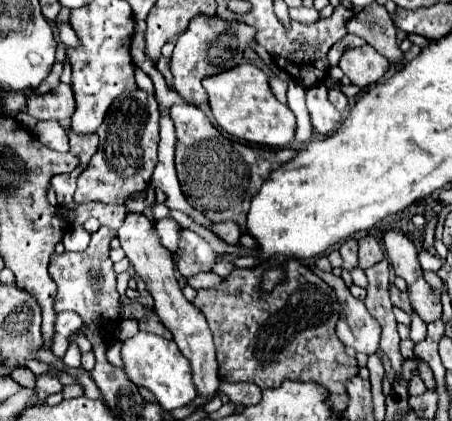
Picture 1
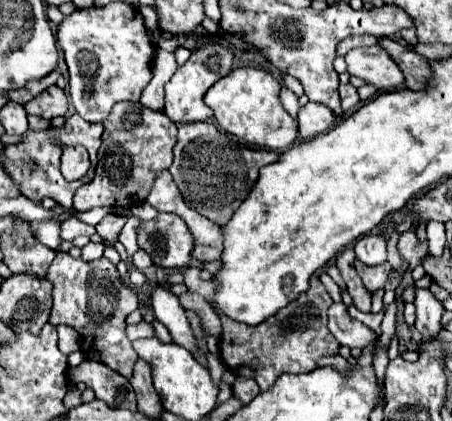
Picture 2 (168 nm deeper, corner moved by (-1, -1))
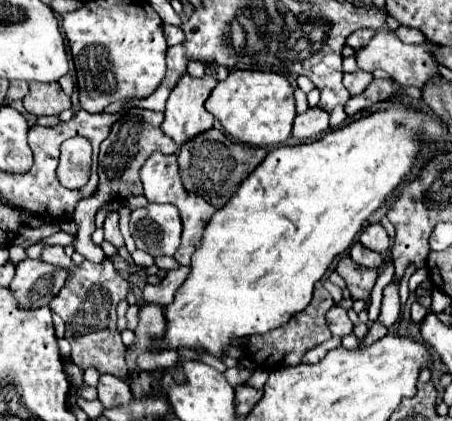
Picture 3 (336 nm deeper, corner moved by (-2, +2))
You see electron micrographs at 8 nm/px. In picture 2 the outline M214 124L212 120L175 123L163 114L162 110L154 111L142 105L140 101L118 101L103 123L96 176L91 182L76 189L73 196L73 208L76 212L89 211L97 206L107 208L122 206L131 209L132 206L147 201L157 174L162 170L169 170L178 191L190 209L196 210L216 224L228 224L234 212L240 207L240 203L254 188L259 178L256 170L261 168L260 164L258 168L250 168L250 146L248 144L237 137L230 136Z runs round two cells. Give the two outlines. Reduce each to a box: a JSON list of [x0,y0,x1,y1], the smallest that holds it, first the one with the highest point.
[[75,101,177,212],[169,120,261,225]]

